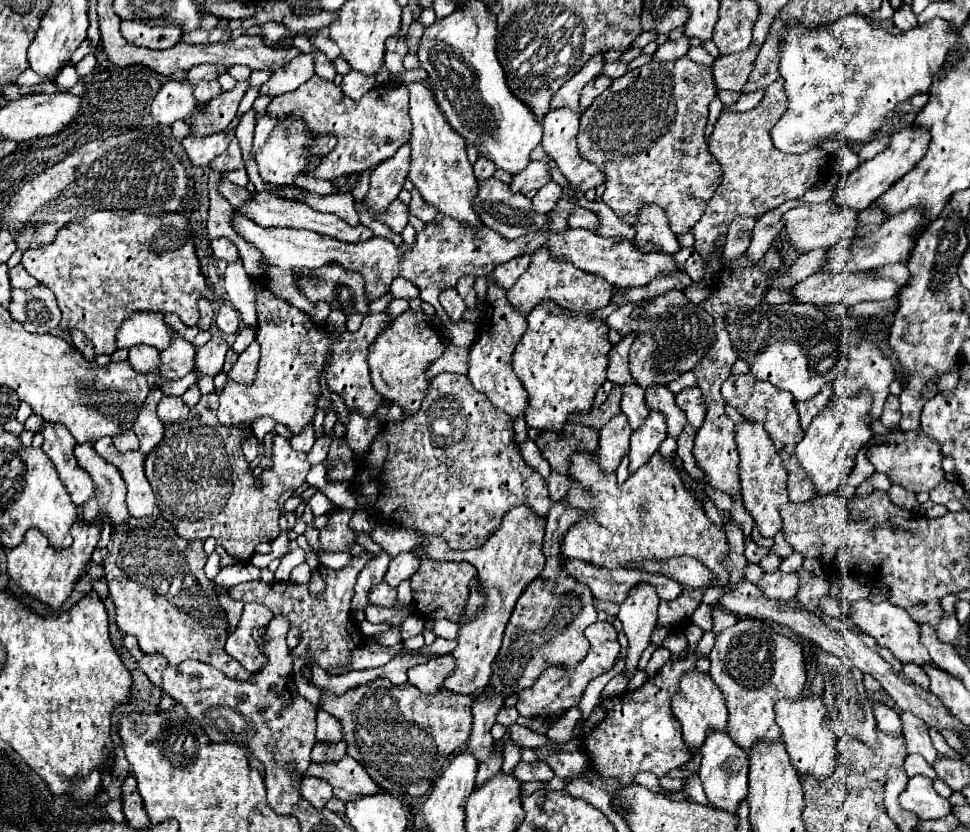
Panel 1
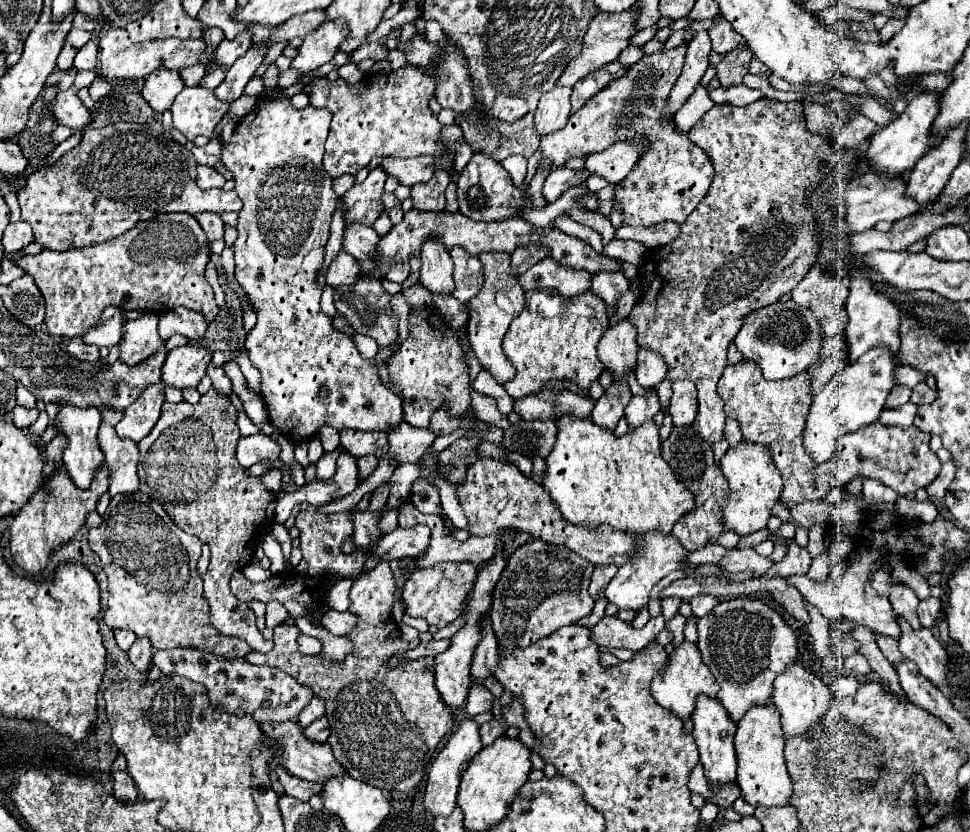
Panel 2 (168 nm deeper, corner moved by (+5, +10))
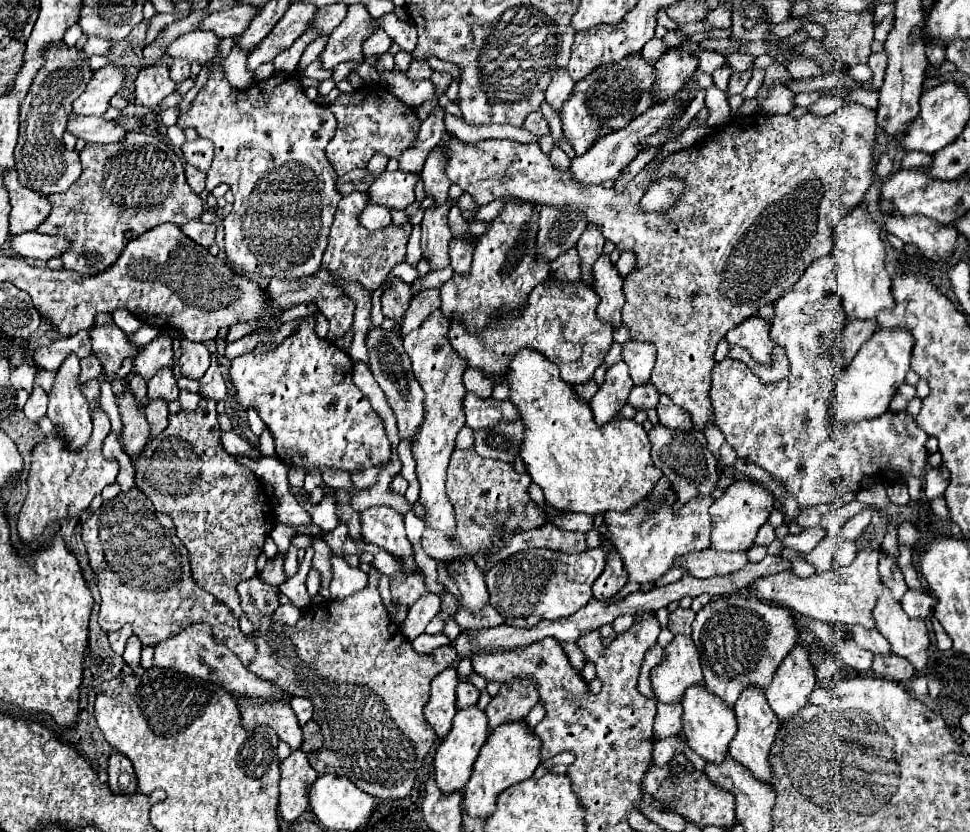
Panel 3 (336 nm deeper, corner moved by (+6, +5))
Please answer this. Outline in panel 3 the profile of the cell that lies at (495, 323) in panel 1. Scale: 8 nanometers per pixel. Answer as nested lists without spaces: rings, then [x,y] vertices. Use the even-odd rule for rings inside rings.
[[[507,204],[505,210],[489,224],[487,232],[477,240],[473,264],[471,264],[471,276],[463,278],[453,274],[449,282],[441,288],[441,312],[447,318],[461,318],[461,324],[465,330],[481,330],[485,324],[491,324],[493,318],[497,318],[503,312],[519,310],[525,302],[529,292],[541,284],[549,276],[549,264],[545,260],[537,262],[535,258],[535,234],[537,234],[537,220],[539,220],[539,204]]]

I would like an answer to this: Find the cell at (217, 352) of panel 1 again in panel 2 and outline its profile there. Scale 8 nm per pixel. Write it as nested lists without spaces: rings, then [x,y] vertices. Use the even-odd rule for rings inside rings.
[[[184,345],[172,349],[162,367],[162,383],[178,389],[196,387],[206,373],[210,357],[212,353],[200,345]]]

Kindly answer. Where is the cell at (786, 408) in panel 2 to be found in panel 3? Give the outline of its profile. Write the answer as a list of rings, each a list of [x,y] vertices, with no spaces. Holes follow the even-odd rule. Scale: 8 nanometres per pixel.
[[[831,256],[817,258],[801,276],[797,286],[787,290],[783,298],[775,302],[775,316],[771,320],[771,334],[773,340],[787,348],[787,356],[791,362],[789,378],[777,384],[763,384],[759,378],[747,368],[741,360],[723,360],[715,364],[711,374],[711,402],[715,410],[715,424],[725,434],[727,444],[735,448],[739,458],[745,458],[773,476],[779,476],[791,496],[797,500],[799,508],[817,506],[823,502],[833,502],[837,496],[847,492],[861,492],[863,488],[871,488],[875,484],[887,480],[907,480],[919,478],[925,482],[925,474],[929,472],[929,450],[927,440],[929,436],[917,426],[913,416],[907,412],[885,412],[873,420],[863,420],[855,424],[841,424],[831,420],[829,422],[829,406],[827,400],[835,386],[837,374],[843,370],[843,362],[829,360],[825,350],[829,348],[829,340],[835,336],[841,340],[845,328],[845,310],[841,306],[841,294],[837,294],[837,280],[835,280],[835,266]]]

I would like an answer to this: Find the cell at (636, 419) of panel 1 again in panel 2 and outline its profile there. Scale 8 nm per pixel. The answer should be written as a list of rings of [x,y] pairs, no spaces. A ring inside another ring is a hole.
[[[620,319],[614,325],[608,325],[606,333],[598,341],[598,357],[614,373],[616,381],[626,379],[628,369],[636,363],[638,343],[634,325],[628,319]]]

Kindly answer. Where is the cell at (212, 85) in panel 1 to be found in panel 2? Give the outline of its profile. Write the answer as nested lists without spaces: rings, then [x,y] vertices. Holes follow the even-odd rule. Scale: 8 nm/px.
[[[202,63],[190,65],[190,67],[186,67],[186,69],[182,69],[182,71],[180,71],[180,77],[182,77],[182,81],[184,81],[188,87],[198,85],[198,83],[200,83],[200,79],[202,79],[204,75],[206,75],[206,73],[204,73],[204,65],[202,65]]]

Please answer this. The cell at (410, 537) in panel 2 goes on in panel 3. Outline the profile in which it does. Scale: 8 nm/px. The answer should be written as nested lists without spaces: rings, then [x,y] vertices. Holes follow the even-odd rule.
[[[455,448],[447,468],[446,492],[449,494],[449,500],[453,500],[457,532],[449,538],[445,534],[425,530],[421,536],[423,550],[427,552],[427,556],[435,560],[451,560],[457,558],[461,552],[471,556],[475,552],[487,554],[491,544],[489,538],[497,528],[495,520],[491,520],[493,510],[499,510],[499,526],[503,526],[505,530],[515,530],[515,528],[527,530],[545,524],[547,522],[545,512],[531,502],[527,494],[527,486],[529,486],[527,474],[517,474],[511,464],[493,458],[481,458],[471,448],[467,450]]]

